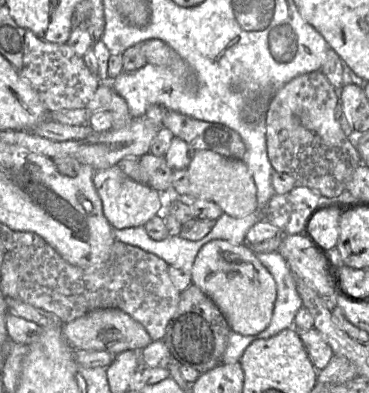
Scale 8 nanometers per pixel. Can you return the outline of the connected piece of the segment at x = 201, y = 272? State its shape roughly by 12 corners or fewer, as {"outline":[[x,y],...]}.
{"outline":[[209,241],[191,279],[232,331],[270,324],[276,283],[247,245]]}

